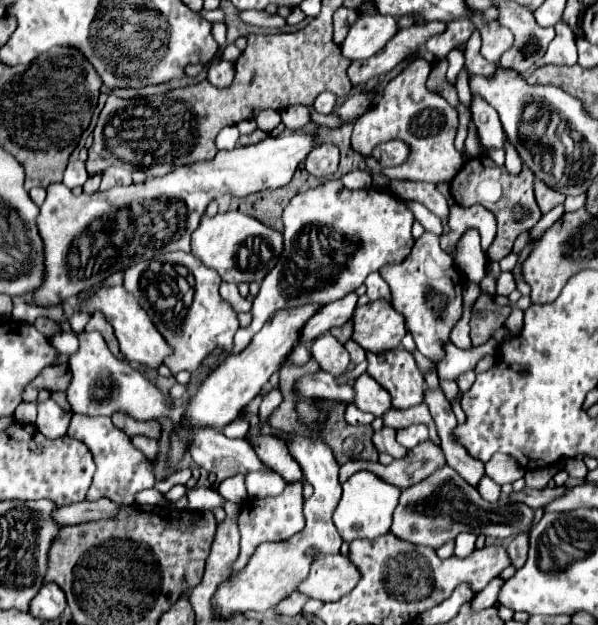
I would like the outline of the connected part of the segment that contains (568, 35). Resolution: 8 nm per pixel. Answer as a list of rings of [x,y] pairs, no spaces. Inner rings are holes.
[[[560,19],[554,25],[554,29],[556,29],[556,37],[552,39],[546,55],[536,63],[538,67],[546,65],[546,63],[552,63],[552,65],[574,65],[576,59],[578,59],[576,43],[574,43],[574,31],[570,29],[570,25]]]

